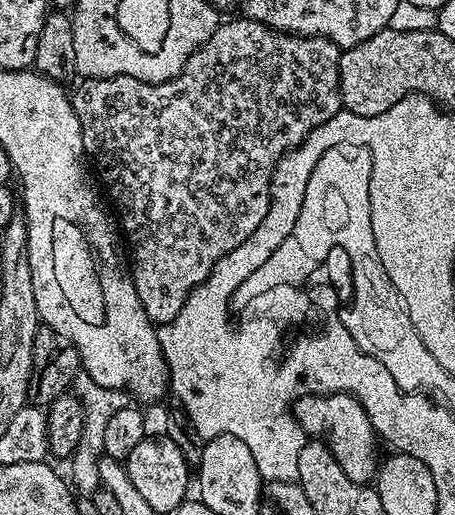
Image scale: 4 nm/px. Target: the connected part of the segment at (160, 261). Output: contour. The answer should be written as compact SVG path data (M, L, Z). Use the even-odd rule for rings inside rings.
M240 19L240 20L241 20L241 21L225 21L225 20L222 20L222 21L221 21L221 22L220 22L220 24L218 24L218 26L217 26L217 30L215 30L215 31L214 31L214 32L213 32L213 34L212 34L212 35L211 35L211 39L207 39L207 43L203 43L203 44L202 44L202 45L201 45L201 46L199 46L199 48L197 48L197 50L195 50L195 52L193 52L193 54L192 54L192 55L191 55L191 56L190 56L190 57L189 57L189 58L188 58L188 59L187 59L187 63L186 63L186 64L185 64L185 66L184 66L184 67L183 67L183 71L182 71L182 72L181 72L181 74L179 74L179 75L178 75L178 76L177 76L177 77L176 77L176 78L175 78L175 79L171 79L171 80L170 80L170 81L164 81L164 82L163 82L163 83L159 83L159 84L158 84L158 85L152 85L152 84L151 84L151 83L147 83L147 82L146 82L146 81L140 81L140 80L139 80L139 79L135 79L135 78L134 78L134 77L86 77L86 78L84 78L84 80L82 80L82 81L81 81L81 82L80 82L80 83L81 83L81 84L82 84L82 85L81 85L81 86L79 86L79 87L78 87L78 89L77 89L77 90L75 90L75 91L74 91L74 90L72 90L72 93L71 93L71 100L72 100L72 102L73 102L73 110L74 110L74 111L75 111L75 115L76 115L76 116L77 116L77 118L78 118L78 119L79 119L79 127L80 127L80 128L81 128L81 134L82 134L82 135L83 135L83 147L84 147L84 148L85 148L85 155L86 155L86 158L88 158L88 160L89 160L89 161L90 161L90 162L91 162L91 165L92 165L92 168L93 168L93 169L94 169L94 170L95 170L95 173L96 173L96 169L95 169L95 168L97 168L97 173L98 173L98 174L97 174L97 173L96 173L96 176L97 176L97 177L98 177L98 178L99 178L99 181L100 181L100 177L99 177L99 176L101 176L101 181L102 181L102 182L101 182L101 181L100 181L100 184L101 184L101 185L102 185L102 186L103 186L103 189L104 189L104 185L103 185L103 184L105 184L105 189L106 189L106 190L105 190L105 189L104 189L104 192L105 192L105 193L106 193L106 194L107 194L107 197L108 197L108 193L107 193L107 192L109 192L109 197L110 197L110 199L111 199L111 200L113 200L113 201L114 201L114 203L115 203L115 204L117 204L117 213L118 213L118 215L119 215L119 216L121 216L121 225L122 225L122 226L121 226L121 225L120 225L120 228L121 228L121 229L122 229L122 230L123 230L123 237L124 237L124 240L125 240L125 237L126 237L126 239L127 239L127 240L129 240L129 245L130 245L130 247L131 247L131 248L133 248L133 265L132 265L132 261L131 261L131 276L132 276L132 278L133 278L133 286L134 286L134 287L135 287L135 291L136 291L136 292L137 292L137 294L138 294L138 295L139 295L139 303L143 303L143 311L147 311L147 315L148 315L148 316L149 316L149 318L151 318L151 319L152 319L152 321L153 321L153 323L154 323L154 326L158 326L158 325L169 325L169 324L170 324L170 323L171 323L171 319L175 319L175 315L179 315L179 311L180 311L180 310L181 310L181 308L182 308L182 307L183 307L183 303L187 303L187 299L188 299L188 298L189 298L189 296L190 296L190 295L191 295L191 291L192 291L192 290L193 290L193 288L194 288L194 287L196 287L196 285L202 285L202 283L203 283L203 282L204 282L204 281L206 281L206 279L207 279L207 278L208 278L208 277L209 277L209 276L210 276L210 275L211 275L211 271L212 271L212 270L213 270L213 268L214 268L214 267L215 267L215 263L219 263L219 259L223 259L223 258L224 258L224 257L225 257L225 256L227 256L227 254L229 254L229 253L230 253L230 252L231 252L231 251L233 251L233 250L234 250L234 249L235 249L235 247L239 247L239 246L240 246L240 245L241 245L241 244L242 244L242 243L244 243L244 242L245 242L245 241L246 241L246 239L248 239L248 237L250 237L250 236L251 236L251 234L253 234L253 232L255 232L255 231L256 231L256 229L258 229L258 228L259 228L259 227L260 227L260 225L261 225L261 224L262 224L262 223L263 223L263 219L264 219L264 218L265 218L265 216L266 216L266 215L268 215L268 214L269 214L269 207L270 207L270 204L271 204L271 202L270 202L270 200L269 200L269 188L270 188L270 187L271 187L271 183L272 183L272 182L273 182L273 172L274 172L274 171L275 171L275 167L276 167L276 166L277 166L277 164L278 164L278 163L279 163L279 159L280 159L280 158L281 158L281 157L282 157L282 155L283 155L283 154L285 154L285 153L289 153L289 152L291 152L291 151L292 151L292 150L293 150L293 149L294 149L294 148L295 148L295 146L297 146L297 145L301 145L301 144L303 144L303 142L305 142L305 140L306 140L306 139L307 139L307 135L308 135L308 134L309 134L309 133L310 133L310 132L311 132L311 131L315 131L315 127L319 127L319 126L320 126L320 125L322 125L322 124L323 124L323 123L327 123L327 119L331 119L331 118L332 118L332 117L336 117L336 116L338 116L338 114L340 114L340 113L341 113L341 112L342 112L342 109L343 109L343 106L342 106L342 103L341 103L341 88L340 88L340 87L339 87L339 63L340 63L340 62L341 62L341 54L342 54L342 50L340 50L340 49L338 49L338 47L337 47L337 45L336 45L336 44L335 44L335 43L331 43L331 42L330 42L330 41L328 41L328 40L327 40L327 39L326 39L326 38L325 38L325 37L303 37L303 36L300 36L300 35L286 35L286 34L284 34L284 33L279 33L279 32L277 32L277 30L276 30L276 29L272 29L272 28L271 28L271 27L267 27L267 26L266 26L266 25L264 25L264 24L263 24L263 23L259 23L259 22L258 22L258 21L251 21L251 20L248 20L248 19Z

